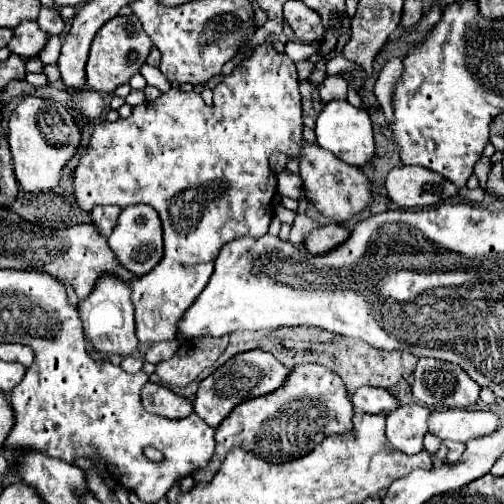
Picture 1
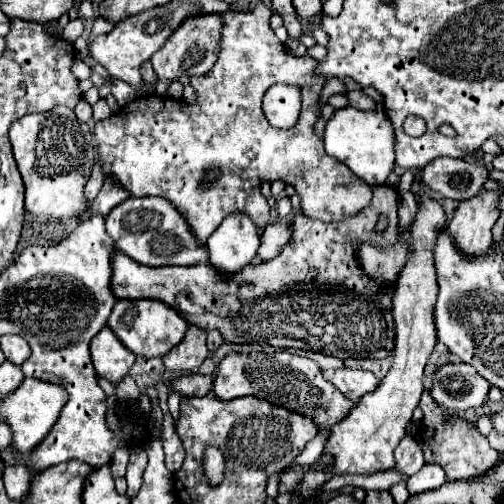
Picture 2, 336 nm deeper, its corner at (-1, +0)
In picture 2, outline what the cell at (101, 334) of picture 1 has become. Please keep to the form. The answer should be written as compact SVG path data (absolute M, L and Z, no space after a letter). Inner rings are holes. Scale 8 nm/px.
M102 328L90 342L90 354L96 374L112 384L118 384L134 364L134 354L110 332L110 328Z

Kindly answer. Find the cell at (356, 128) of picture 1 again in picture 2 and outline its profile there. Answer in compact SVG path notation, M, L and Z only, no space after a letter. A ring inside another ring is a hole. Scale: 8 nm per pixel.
M352 106L336 110L326 124L324 144L326 144L328 156L346 164L368 186L386 184L390 172L394 170L396 136L394 136L394 128L392 128L390 118L382 110L362 112L362 110L356 110Z

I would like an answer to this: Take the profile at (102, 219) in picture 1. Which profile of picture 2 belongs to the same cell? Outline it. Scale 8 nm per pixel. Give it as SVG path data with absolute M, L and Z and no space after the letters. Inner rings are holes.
M104 180L104 186L102 190L98 192L96 200L90 204L90 212L92 214L102 214L106 216L114 206L122 204L124 200L130 198L130 192L118 184L114 184L114 180Z

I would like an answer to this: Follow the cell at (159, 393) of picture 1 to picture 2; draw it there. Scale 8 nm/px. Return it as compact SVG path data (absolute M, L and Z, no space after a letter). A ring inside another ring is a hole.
M184 374L170 382L170 388L180 396L204 396L212 390L212 376L206 374Z

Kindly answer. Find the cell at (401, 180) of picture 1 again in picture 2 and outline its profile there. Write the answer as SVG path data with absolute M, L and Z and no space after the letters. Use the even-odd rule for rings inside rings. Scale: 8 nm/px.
M462 158L432 160L432 164L428 164L422 172L422 182L426 186L458 202L476 196L486 180L488 180L486 166L466 162Z

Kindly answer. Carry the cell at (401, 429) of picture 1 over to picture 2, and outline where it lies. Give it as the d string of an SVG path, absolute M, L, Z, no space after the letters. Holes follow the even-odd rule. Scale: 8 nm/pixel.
M402 438L394 452L394 458L396 458L394 470L398 470L404 476L412 476L424 466L422 448L418 446L418 442L414 438Z

